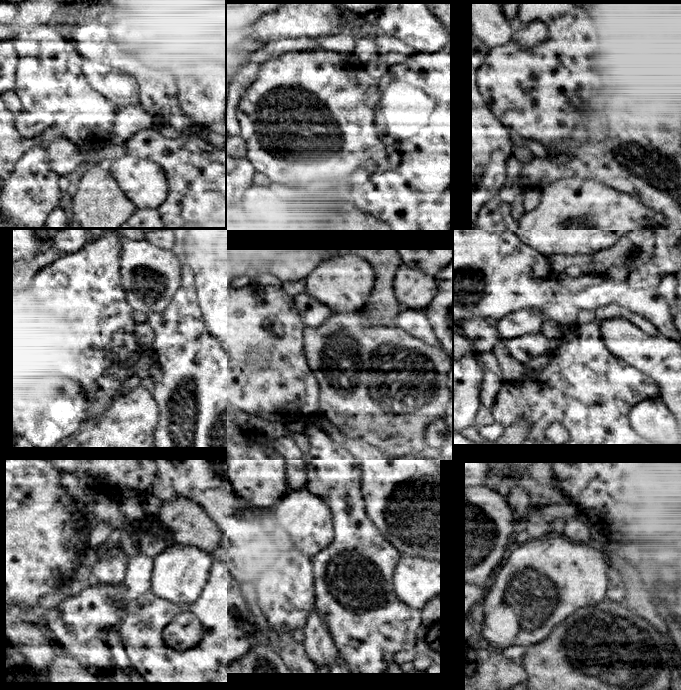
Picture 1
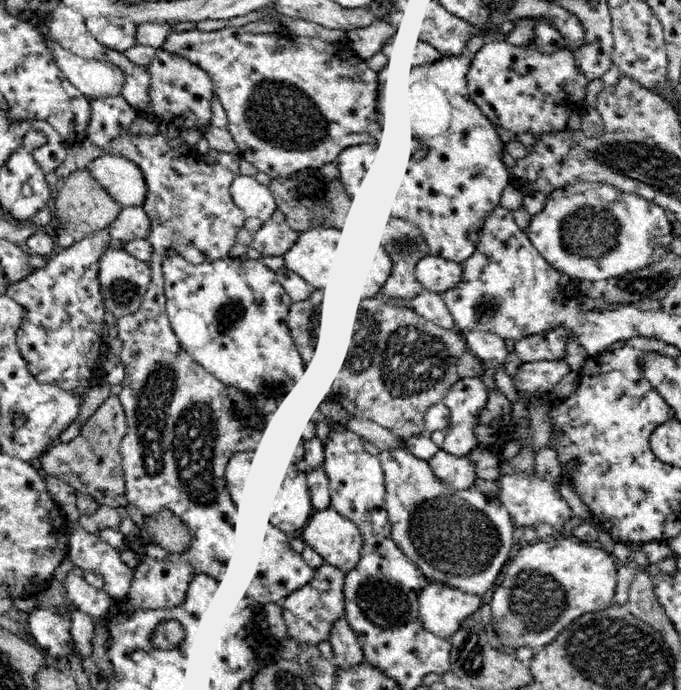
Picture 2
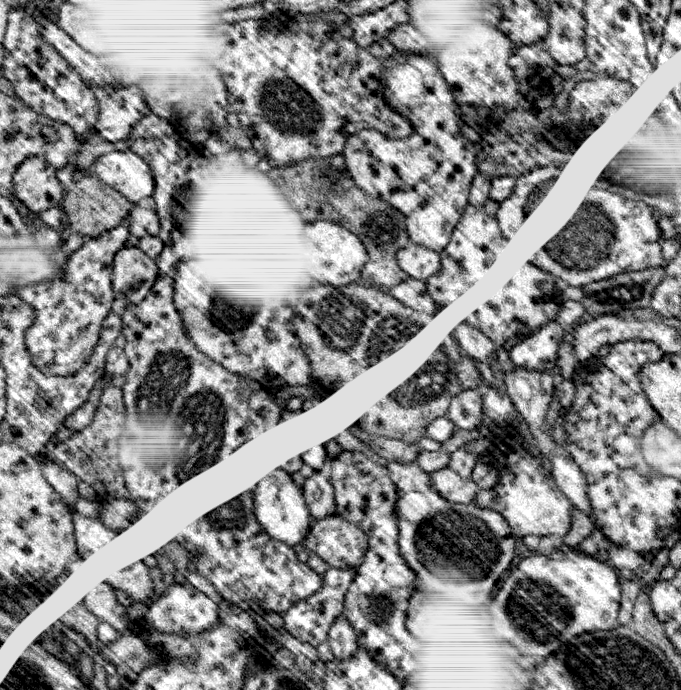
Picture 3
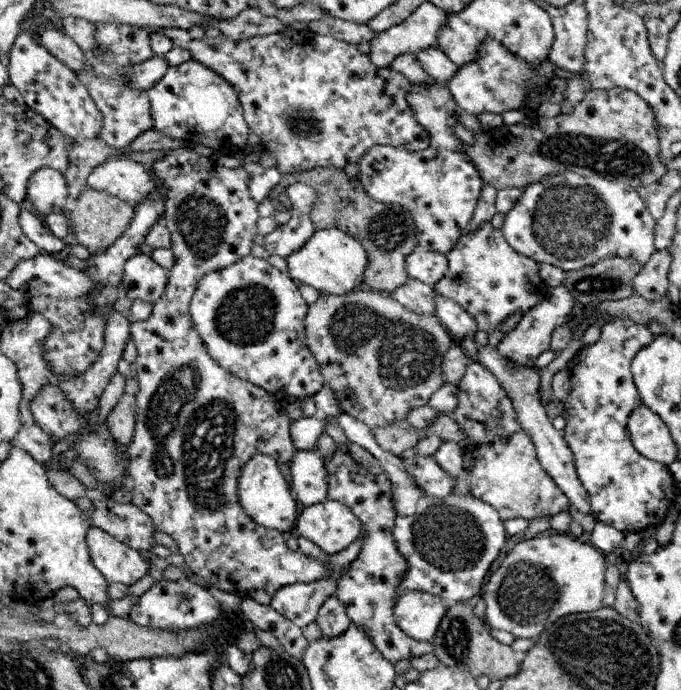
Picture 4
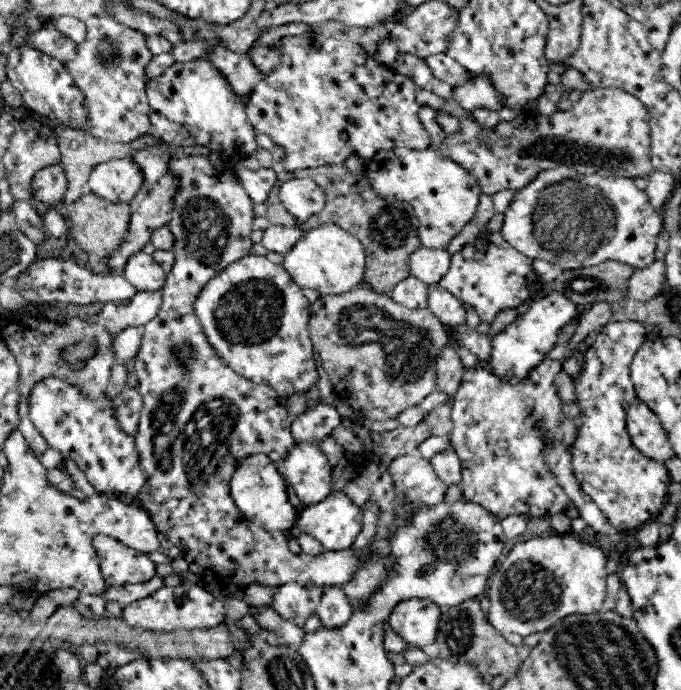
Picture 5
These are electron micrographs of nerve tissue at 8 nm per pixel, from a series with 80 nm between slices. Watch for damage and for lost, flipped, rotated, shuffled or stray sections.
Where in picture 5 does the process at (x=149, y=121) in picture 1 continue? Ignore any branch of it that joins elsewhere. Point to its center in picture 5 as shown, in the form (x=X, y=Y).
(x=111, y=67)

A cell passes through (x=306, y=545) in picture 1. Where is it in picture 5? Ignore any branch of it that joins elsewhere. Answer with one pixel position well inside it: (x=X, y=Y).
(x=337, y=523)

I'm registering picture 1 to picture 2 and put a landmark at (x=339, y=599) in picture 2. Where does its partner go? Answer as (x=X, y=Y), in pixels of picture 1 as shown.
(x=312, y=577)

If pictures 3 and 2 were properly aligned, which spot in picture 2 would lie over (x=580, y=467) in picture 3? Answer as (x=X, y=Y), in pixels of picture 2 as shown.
(x=585, y=459)

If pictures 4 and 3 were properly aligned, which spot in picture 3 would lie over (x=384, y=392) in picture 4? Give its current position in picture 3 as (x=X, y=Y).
(x=394, y=404)

